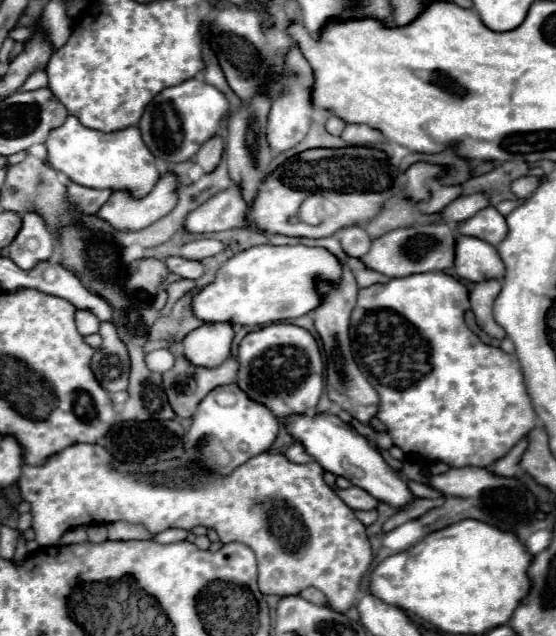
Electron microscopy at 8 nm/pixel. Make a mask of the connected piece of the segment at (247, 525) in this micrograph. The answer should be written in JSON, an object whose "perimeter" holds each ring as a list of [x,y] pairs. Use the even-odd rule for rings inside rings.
{"perimeter":[[[78,443],[50,455],[42,465],[22,465],[18,487],[20,497],[32,507],[32,529],[40,547],[54,547],[68,529],[90,523],[124,521],[130,525],[144,525],[152,535],[172,527],[192,529],[204,525],[218,533],[222,545],[238,541],[256,553],[258,589],[264,595],[282,597],[300,593],[306,587],[316,587],[326,595],[330,609],[338,613],[346,613],[354,605],[362,575],[372,563],[370,543],[364,533],[366,527],[336,491],[326,485],[322,477],[324,469],[316,461],[298,465],[282,453],[262,453],[228,477],[204,477],[190,473],[190,467],[196,465],[186,459],[170,459],[150,467],[118,463],[102,445]]]}

